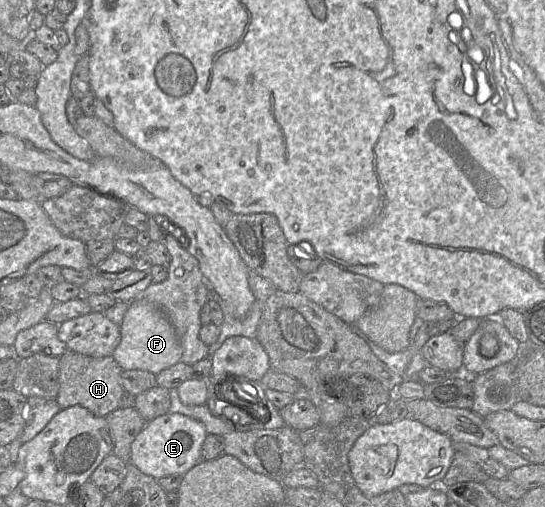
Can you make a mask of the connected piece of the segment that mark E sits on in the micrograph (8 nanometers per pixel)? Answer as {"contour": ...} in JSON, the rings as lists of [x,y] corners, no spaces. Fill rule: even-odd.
{"contour":[[[169,412],[146,423],[131,444],[129,463],[156,480],[172,474],[183,476],[200,461],[206,461],[201,460],[201,451],[207,435],[201,422]]]}

